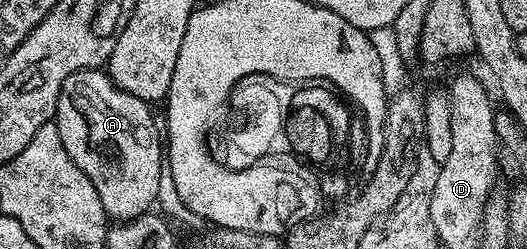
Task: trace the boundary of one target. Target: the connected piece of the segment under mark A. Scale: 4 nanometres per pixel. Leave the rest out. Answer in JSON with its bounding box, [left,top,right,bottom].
[54,68,166,224]

